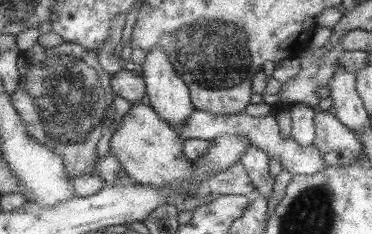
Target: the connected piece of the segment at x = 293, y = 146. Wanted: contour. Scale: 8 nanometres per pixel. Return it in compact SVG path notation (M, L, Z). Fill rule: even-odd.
M194 110L191 117L178 131L185 140L189 139L205 139L213 140L221 135L243 135L248 138L250 146L257 147L269 156L269 159L277 159L283 171L295 175L312 175L320 171L323 165L323 159L318 150L310 144L309 146L301 146L296 143L290 136L283 138L279 134L279 127L272 116L253 117L245 112L236 115L214 115L209 111Z

